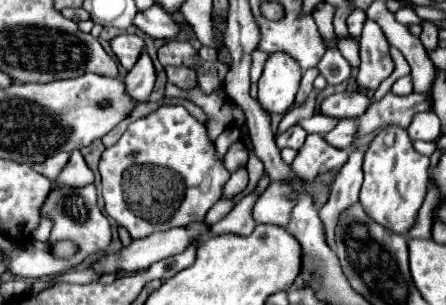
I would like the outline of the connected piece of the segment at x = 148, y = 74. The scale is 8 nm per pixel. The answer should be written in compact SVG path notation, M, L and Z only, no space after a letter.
M144 52L140 56L140 60L134 64L132 70L128 70L128 74L124 76L124 86L126 86L126 94L134 100L134 102L146 102L152 88L154 88L154 80L156 80L156 72L152 66L150 56Z

